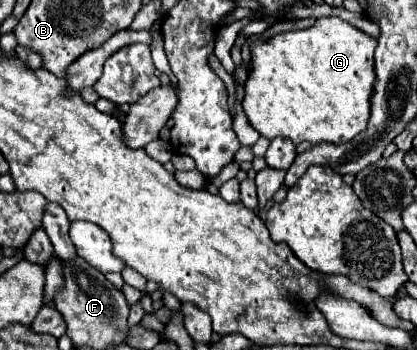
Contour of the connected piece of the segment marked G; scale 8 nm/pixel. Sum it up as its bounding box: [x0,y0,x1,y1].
[243,17,377,145]

